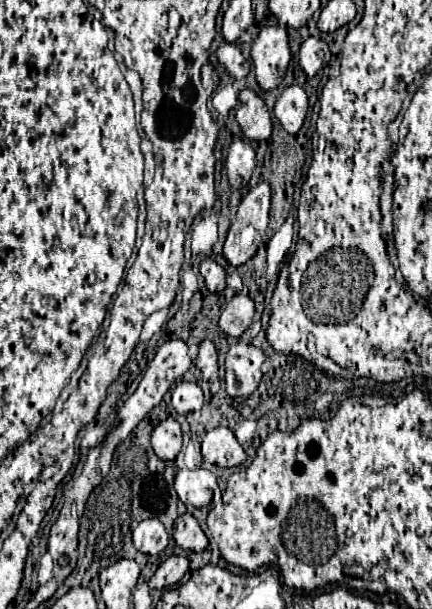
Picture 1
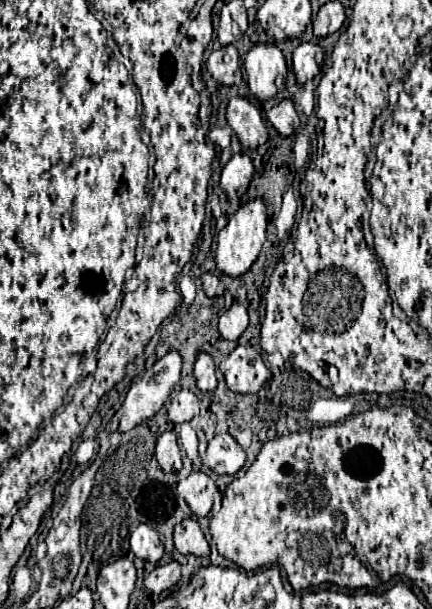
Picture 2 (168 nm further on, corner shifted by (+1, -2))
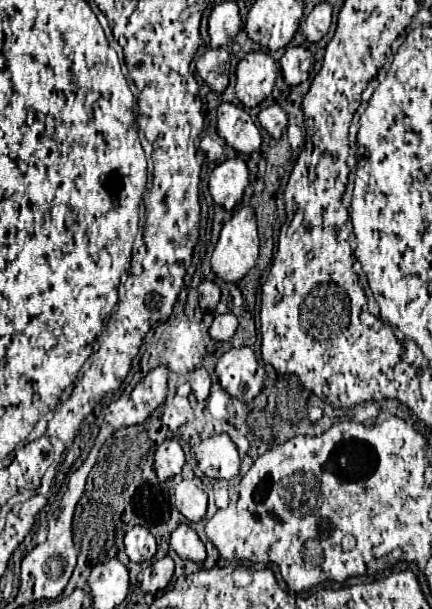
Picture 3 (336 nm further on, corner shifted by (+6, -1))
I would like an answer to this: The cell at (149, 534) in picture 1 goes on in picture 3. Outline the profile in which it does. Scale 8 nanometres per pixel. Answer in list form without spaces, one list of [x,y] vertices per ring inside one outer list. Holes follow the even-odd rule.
[[[134,526],[124,536],[126,554],[132,562],[148,564],[156,554],[156,540],[144,526]]]

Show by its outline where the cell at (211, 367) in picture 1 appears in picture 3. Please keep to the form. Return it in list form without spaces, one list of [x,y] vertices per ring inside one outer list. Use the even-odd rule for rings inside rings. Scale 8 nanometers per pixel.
[[[196,368],[190,374],[190,386],[192,386],[192,394],[196,396],[196,400],[204,400],[210,394],[210,374],[206,368]]]

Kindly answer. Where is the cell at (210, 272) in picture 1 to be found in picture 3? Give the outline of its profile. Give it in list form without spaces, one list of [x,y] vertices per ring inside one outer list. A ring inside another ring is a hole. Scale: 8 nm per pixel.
[[[204,280],[200,286],[198,286],[198,292],[200,292],[200,306],[206,308],[208,312],[212,312],[220,300],[220,288],[218,284],[214,284],[212,280]]]

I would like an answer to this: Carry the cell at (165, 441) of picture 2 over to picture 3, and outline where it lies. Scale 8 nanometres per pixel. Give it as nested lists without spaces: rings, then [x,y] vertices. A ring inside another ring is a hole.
[[[170,438],[170,440],[164,440],[158,450],[156,450],[156,456],[154,456],[154,470],[158,474],[160,480],[168,480],[176,474],[180,474],[184,466],[184,452],[178,444],[176,438]]]

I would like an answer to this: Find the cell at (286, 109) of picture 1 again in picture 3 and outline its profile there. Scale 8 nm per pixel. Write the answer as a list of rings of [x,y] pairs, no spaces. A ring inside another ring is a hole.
[[[272,104],[272,106],[264,108],[264,110],[260,110],[258,122],[260,122],[260,126],[262,126],[272,138],[280,140],[284,128],[286,128],[286,124],[288,124],[288,116],[286,116],[286,112],[282,110],[280,104]]]

